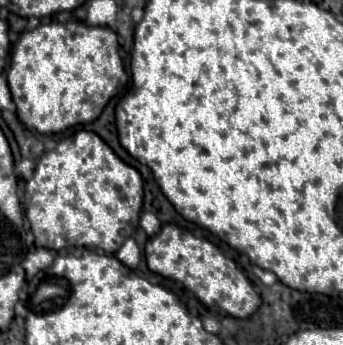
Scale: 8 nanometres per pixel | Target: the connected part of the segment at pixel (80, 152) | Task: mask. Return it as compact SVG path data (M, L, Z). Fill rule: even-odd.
M79 130L77 134L61 140L53 150L41 156L33 178L25 186L23 202L31 232L35 236L35 246L45 246L57 252L75 246L95 246L113 254L135 232L139 224L143 180L141 174L133 166L125 164L95 132Z

